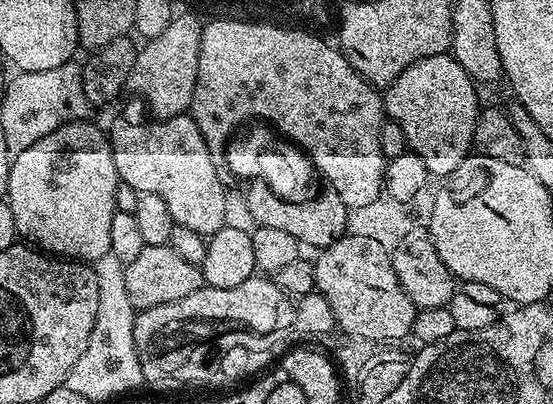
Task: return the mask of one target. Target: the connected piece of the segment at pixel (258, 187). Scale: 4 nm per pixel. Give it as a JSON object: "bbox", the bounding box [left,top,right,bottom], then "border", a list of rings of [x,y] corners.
{"bbox":[245,179,349,249],"border":[[[260,179],[252,180],[246,187],[245,205],[253,223],[271,229],[286,231],[291,237],[295,237],[302,246],[320,249],[328,247],[334,240],[341,237],[346,230],[349,208],[343,205],[342,198],[333,188],[324,188],[317,194],[316,199],[303,203],[289,204],[275,195],[266,182]]]}

